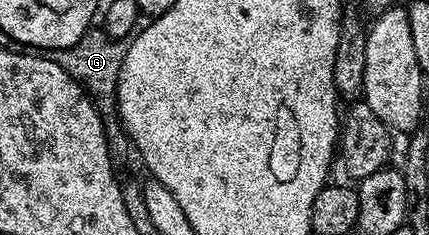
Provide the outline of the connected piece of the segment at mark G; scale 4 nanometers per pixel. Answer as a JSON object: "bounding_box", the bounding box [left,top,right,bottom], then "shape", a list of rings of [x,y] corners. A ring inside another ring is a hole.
{"bounding_box":[39,26,131,170],"shape":[[[98,26],[88,28],[77,43],[65,48],[43,48],[39,55],[49,62],[57,62],[59,66],[84,89],[94,102],[94,108],[102,120],[109,146],[110,162],[113,168],[121,170],[127,162],[127,154],[131,152],[131,143],[120,122],[119,103],[116,100],[117,82],[119,81],[121,66],[127,53],[127,40],[112,40],[106,31]]]}

